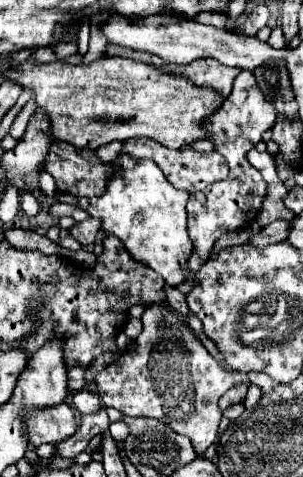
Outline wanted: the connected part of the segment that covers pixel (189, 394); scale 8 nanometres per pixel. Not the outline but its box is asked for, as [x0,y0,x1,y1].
[97,307,235,457]

